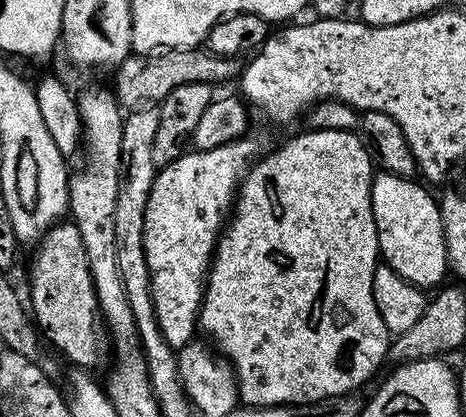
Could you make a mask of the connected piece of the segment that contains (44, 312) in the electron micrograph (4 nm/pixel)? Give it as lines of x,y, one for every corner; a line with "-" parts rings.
64,219
53,225
51,229
45,229
36,247
32,266
28,269
28,297
26,293
26,301
30,306
34,324
42,334
43,340
47,344
49,341
62,356
69,357
74,363
73,366
92,371
100,361
102,318
100,304
94,291
94,279
90,275
90,263
86,259
86,249
82,247
82,235
79,234
78,227
73,221

